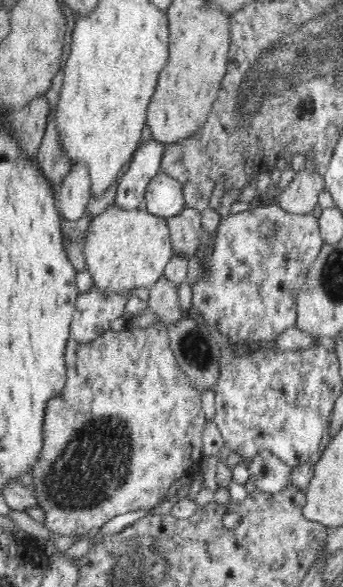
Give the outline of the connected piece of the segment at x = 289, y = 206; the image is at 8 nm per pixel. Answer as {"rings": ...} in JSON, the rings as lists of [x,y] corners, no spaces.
{"rings":[[[313,152],[309,155],[305,155],[306,166],[303,171],[293,173],[293,179],[289,181],[288,186],[285,190],[276,192],[274,195],[278,198],[276,201],[278,205],[283,209],[287,210],[291,214],[309,214],[313,208],[317,206],[317,197],[325,189],[324,177],[321,177],[317,173],[317,169],[314,168]]]}

